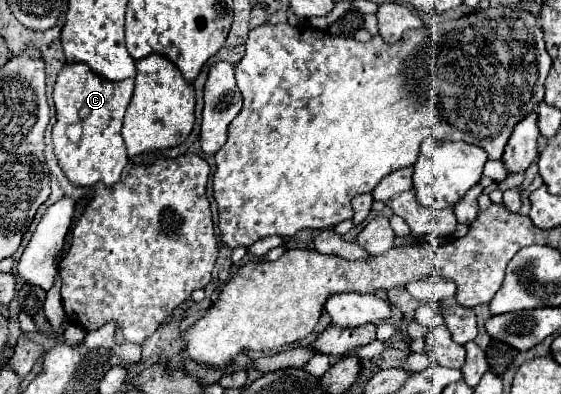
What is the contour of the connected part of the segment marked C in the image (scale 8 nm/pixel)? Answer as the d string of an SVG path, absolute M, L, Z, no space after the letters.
M66 63L54 87L56 125L52 129L54 155L60 169L74 187L92 187L102 181L112 187L128 163L126 147L120 135L126 107L134 93L134 79L106 81L92 73L86 63Z

